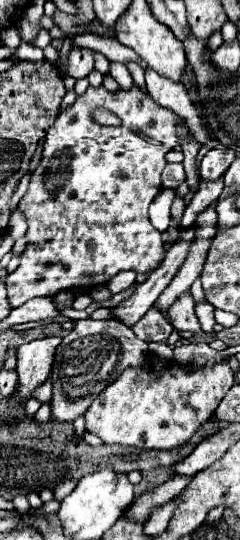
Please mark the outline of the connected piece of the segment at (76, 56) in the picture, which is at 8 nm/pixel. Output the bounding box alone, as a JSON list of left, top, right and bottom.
[64,46,94,80]

